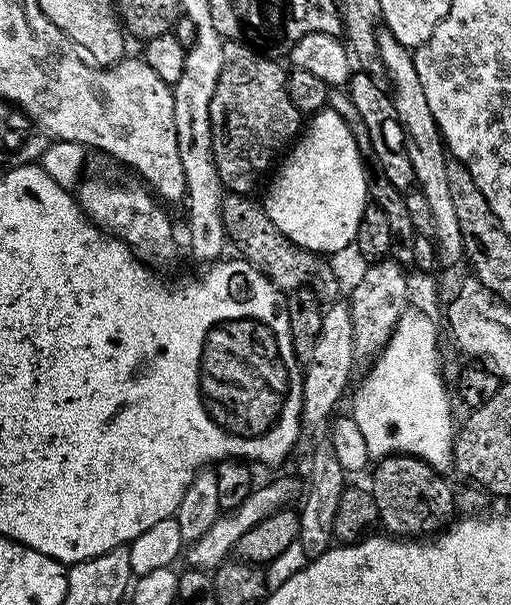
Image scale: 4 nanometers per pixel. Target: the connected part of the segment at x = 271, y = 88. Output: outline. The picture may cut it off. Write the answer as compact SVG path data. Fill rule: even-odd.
M237 40L224 43L224 65L209 114L216 170L232 193L250 193L250 188L268 175L267 167L300 135L301 114L289 98L287 72L279 64L278 59L268 58L249 44Z

